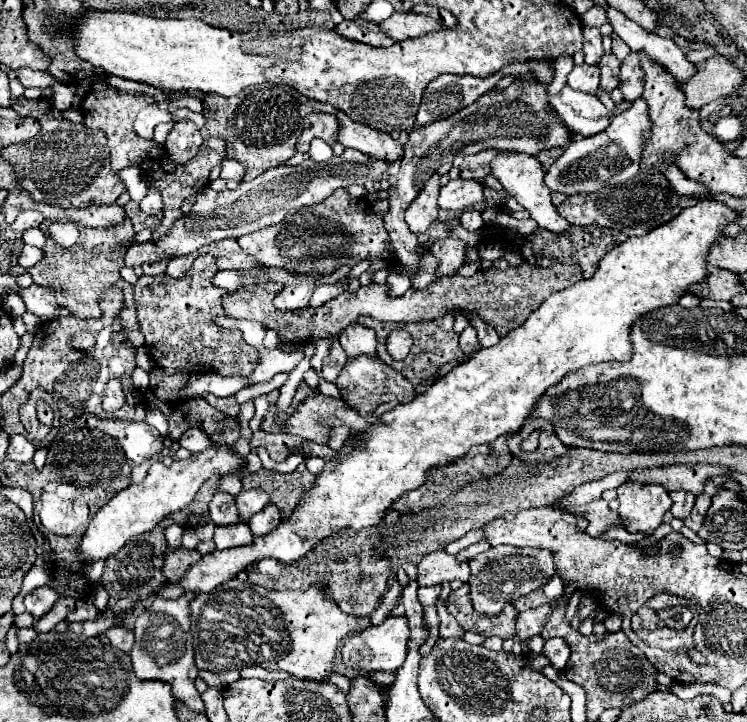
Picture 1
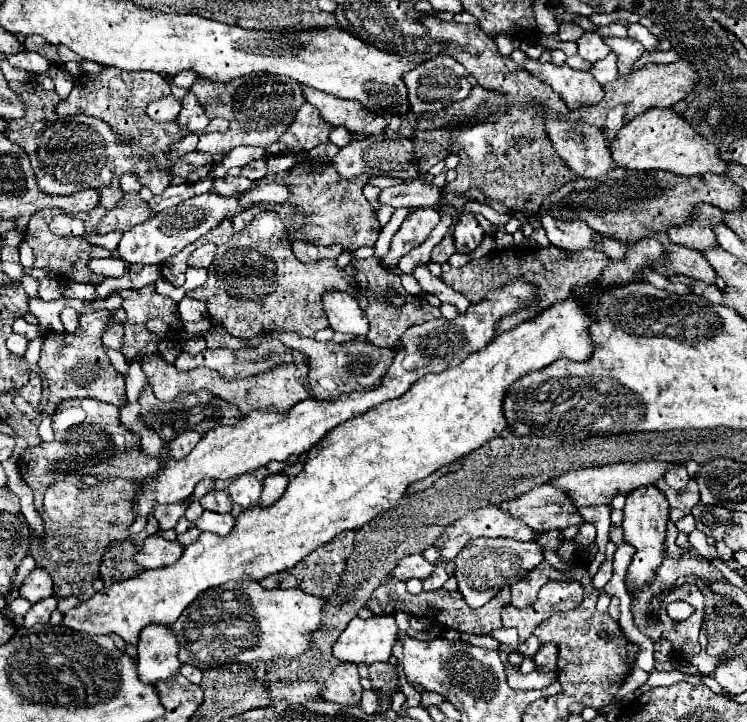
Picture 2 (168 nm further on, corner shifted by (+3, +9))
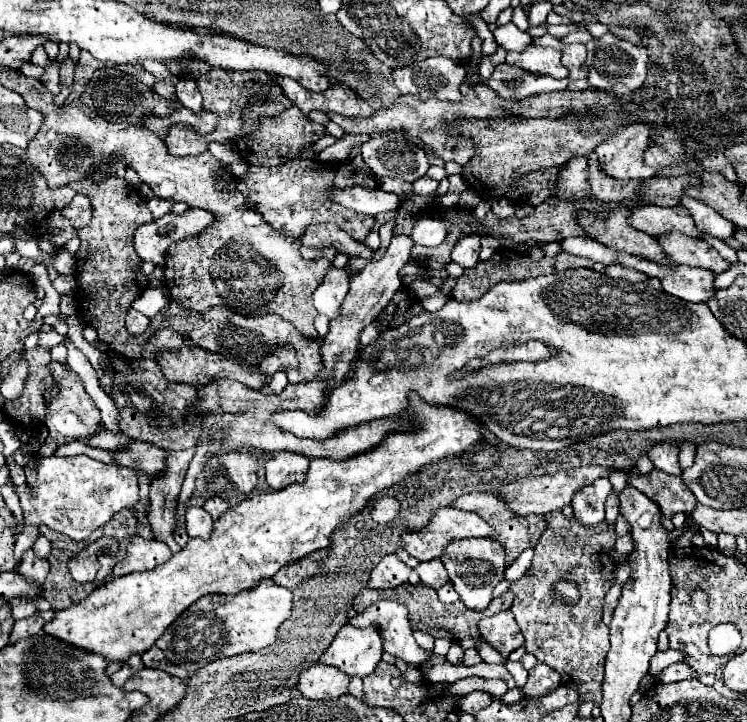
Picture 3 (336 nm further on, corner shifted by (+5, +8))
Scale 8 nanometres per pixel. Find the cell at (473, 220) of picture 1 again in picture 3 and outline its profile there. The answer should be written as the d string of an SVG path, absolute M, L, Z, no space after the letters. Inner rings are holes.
M479 236L461 238L453 248L453 254L451 254L453 262L457 262L463 268L473 268L479 262L479 250L481 250L479 240L481 240Z

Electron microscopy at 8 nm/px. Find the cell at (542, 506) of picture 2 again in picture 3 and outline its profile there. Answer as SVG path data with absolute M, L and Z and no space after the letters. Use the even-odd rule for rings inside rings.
M471 492L471 494L463 494L451 506L453 508L459 508L459 510L475 512L483 520L487 520L487 524L491 524L491 528L495 528L495 536L491 536L491 538L493 540L499 540L503 544L505 554L507 554L507 566L511 566L515 562L515 558L523 550L535 548L535 544L539 542L539 536L547 528L547 522L545 522L543 516L535 516L535 514L531 514L531 516L515 516L515 514L511 514L511 510L507 510L507 504L503 504L503 500L495 498L495 494L491 494L491 492Z

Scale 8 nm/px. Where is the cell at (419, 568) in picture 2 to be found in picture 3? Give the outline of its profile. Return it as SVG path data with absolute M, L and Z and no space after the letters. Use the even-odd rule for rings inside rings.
M385 556L373 570L367 580L367 588L371 590L385 590L385 588L395 588L403 582L407 582L411 574L411 568L399 562L395 556Z

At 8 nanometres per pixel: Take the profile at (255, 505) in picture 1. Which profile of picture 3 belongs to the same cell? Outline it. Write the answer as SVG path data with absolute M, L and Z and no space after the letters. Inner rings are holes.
M227 452L219 456L221 468L225 468L229 480L235 484L239 498L247 498L257 486L257 468L261 462L259 452Z

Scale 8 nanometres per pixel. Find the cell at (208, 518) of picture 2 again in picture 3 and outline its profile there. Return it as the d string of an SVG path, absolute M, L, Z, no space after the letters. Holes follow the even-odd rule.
M187 506L185 530L187 530L189 538L207 538L207 536L211 536L213 520L201 506Z

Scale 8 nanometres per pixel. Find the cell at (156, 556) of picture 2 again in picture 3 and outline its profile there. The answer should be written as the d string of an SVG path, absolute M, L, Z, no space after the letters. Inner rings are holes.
M133 536L127 546L125 558L121 558L113 568L113 578L125 576L139 570L151 570L171 558L171 550L157 540L145 540L141 536Z

